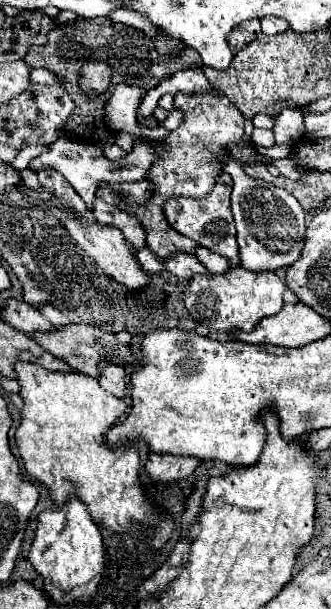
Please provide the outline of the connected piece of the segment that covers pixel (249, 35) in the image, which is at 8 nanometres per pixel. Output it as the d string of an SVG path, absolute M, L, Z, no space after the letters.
M247 20L243 24L239 24L239 28L235 28L235 32L231 32L231 40L227 40L231 44L231 48L235 48L235 52L239 52L245 44L253 42L257 36L261 34L261 24L259 20Z

